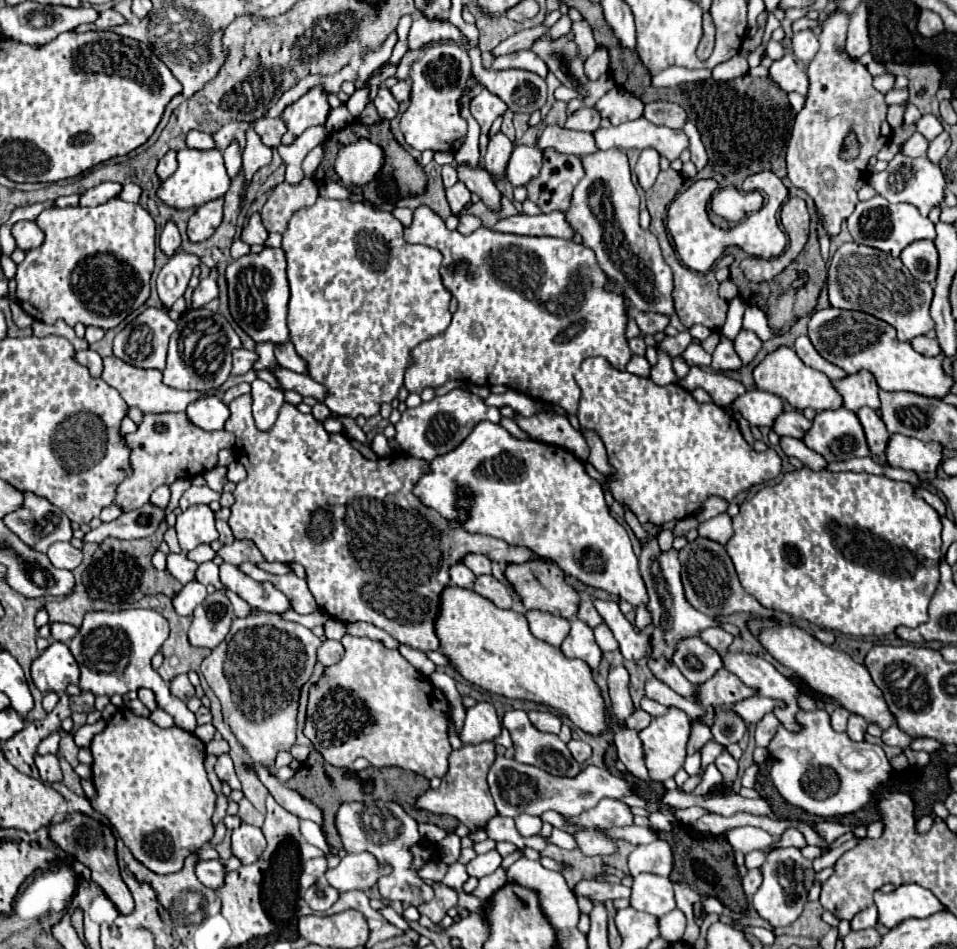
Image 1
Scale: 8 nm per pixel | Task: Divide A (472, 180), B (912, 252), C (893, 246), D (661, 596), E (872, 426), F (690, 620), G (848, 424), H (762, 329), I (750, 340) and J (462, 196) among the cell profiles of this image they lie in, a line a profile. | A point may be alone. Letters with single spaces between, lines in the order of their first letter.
A
B
C
D F
E
G
H
I
J

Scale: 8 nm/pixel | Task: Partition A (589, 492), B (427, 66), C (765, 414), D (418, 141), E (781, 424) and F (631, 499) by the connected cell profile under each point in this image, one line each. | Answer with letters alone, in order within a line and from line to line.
A
B D
C
E
F

